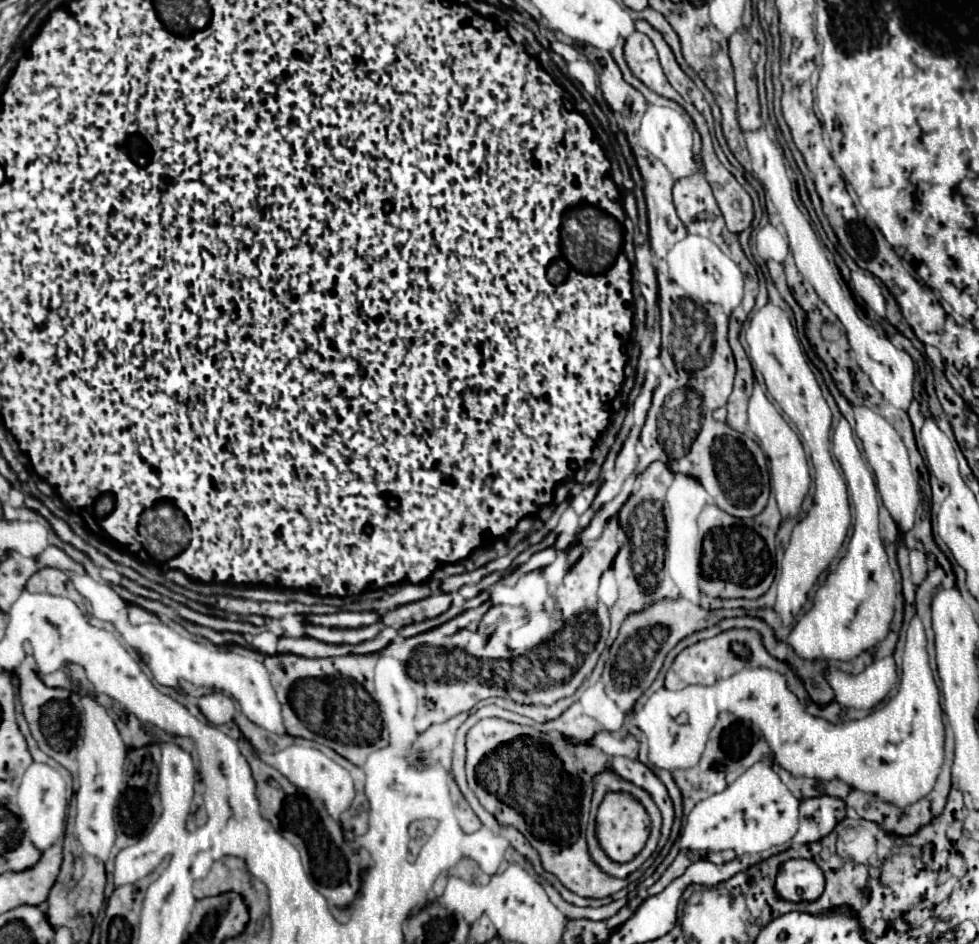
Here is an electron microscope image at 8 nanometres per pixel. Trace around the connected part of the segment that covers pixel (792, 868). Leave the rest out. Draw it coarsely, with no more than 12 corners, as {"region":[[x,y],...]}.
{"region":[[788,860],[776,894],[788,902],[816,902],[824,874],[812,860]]}

